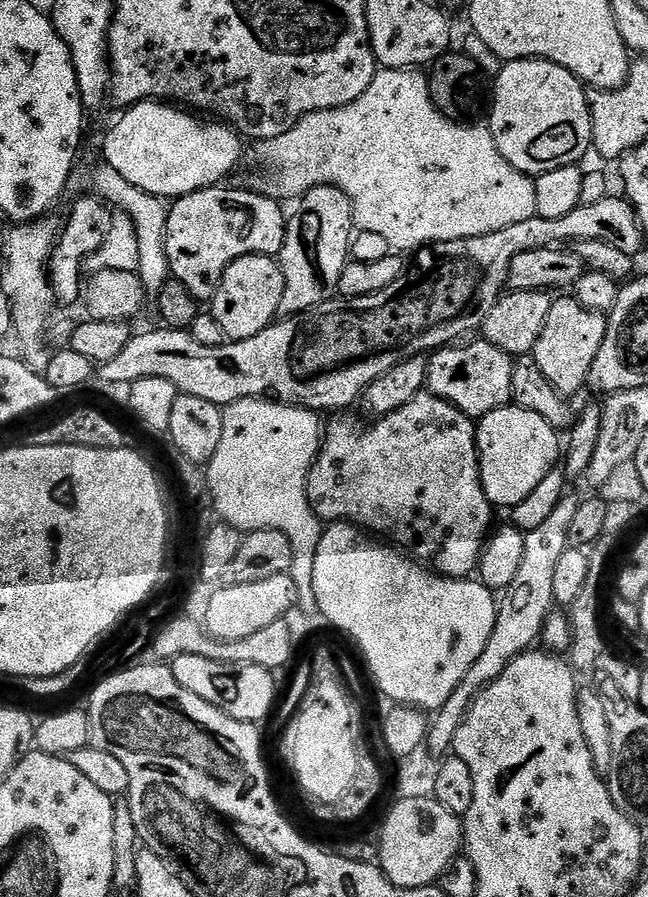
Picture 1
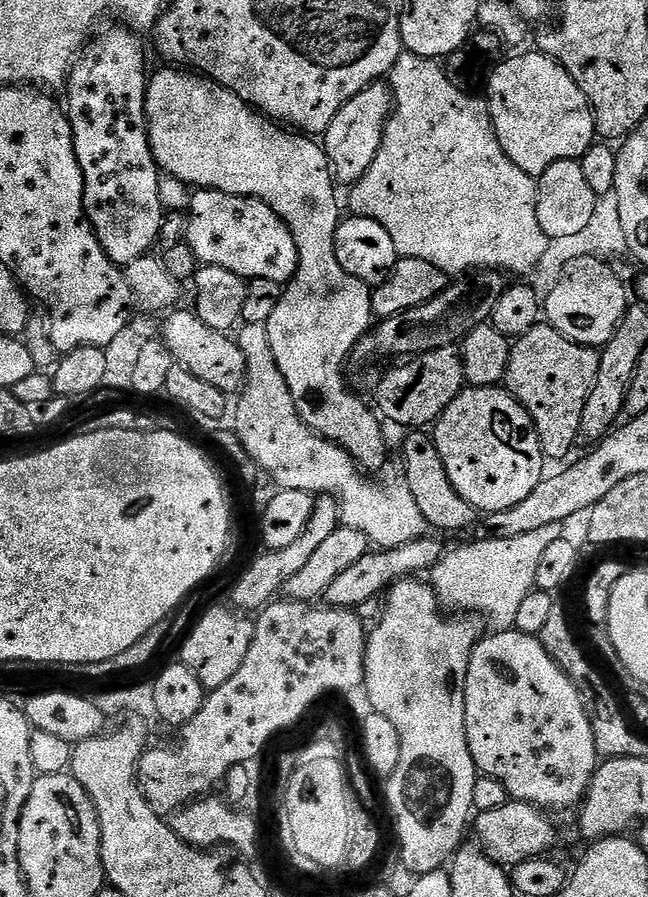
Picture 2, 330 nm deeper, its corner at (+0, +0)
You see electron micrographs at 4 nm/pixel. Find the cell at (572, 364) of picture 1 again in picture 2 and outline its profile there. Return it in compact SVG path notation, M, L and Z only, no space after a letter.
M547 322L537 324L535 328L531 328L528 333L519 337L512 344L510 362L504 375L504 384L507 391L512 393L512 397L532 415L532 421L538 430L540 445L549 461L573 455L573 453L571 454L572 447L580 440L582 406L586 406L586 398L590 398L590 390L598 378L599 361L600 354L595 347L579 344L566 338Z

